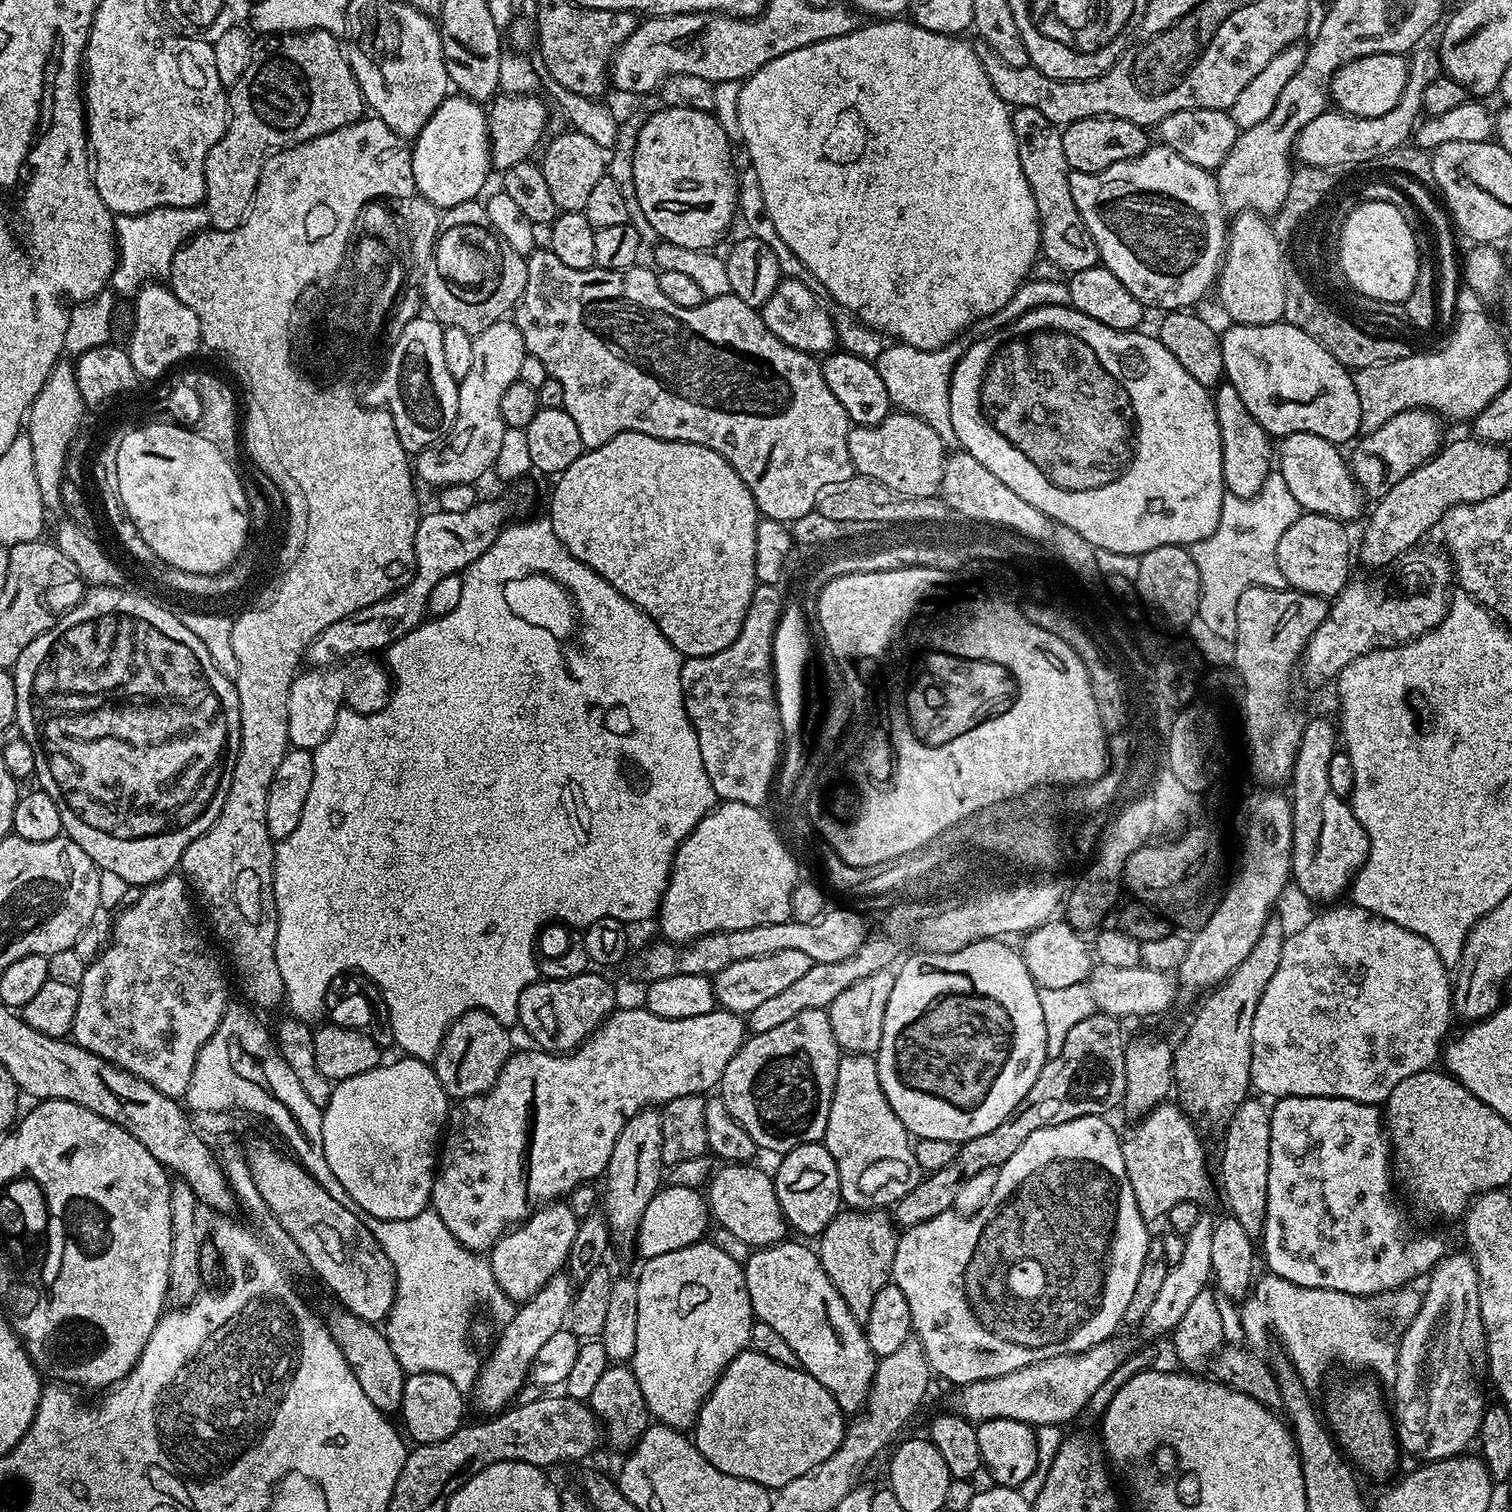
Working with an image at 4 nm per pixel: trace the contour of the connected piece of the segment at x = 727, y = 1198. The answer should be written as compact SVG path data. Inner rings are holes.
M755 1163L729 1164L717 1167L706 1185L706 1199L711 1219L717 1225L742 1238L749 1249L769 1248L786 1236L786 1221L782 1206L778 1206L776 1182Z

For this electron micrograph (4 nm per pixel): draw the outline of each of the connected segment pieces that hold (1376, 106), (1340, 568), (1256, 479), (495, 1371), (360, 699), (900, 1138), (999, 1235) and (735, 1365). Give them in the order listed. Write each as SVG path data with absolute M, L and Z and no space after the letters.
M1375 52L1358 57L1333 74L1330 100L1339 111L1347 112L1350 116L1378 118L1386 114L1386 110L1394 110L1394 106L1398 106L1398 98L1402 98L1407 81L1408 60L1401 53Z
M1304 512L1293 522L1290 530L1286 530L1286 534L1282 534L1282 538L1278 538L1278 566L1286 578L1289 588L1325 598L1339 596L1350 579L1348 571L1352 568L1352 560L1354 564L1354 548L1348 545L1348 532L1344 528L1347 527L1339 520L1317 512Z
M1227 382L1215 389L1216 413L1218 414L1218 430L1222 434L1222 478L1225 489L1231 495L1240 498L1256 496L1262 490L1262 482L1274 471L1274 440L1262 426L1258 426L1258 418L1246 410L1238 390Z
M557 1274L538 1290L528 1300L523 1301L517 1307L514 1318L506 1327L499 1329L500 1337L492 1348L492 1353L480 1365L480 1372L476 1375L474 1397L476 1404L484 1411L484 1414L499 1414L509 1407L517 1399L516 1391L524 1384L524 1379L529 1379L532 1371L532 1362L535 1360L538 1350L553 1334L566 1327L568 1308L572 1305L572 1293L574 1284L567 1275Z
M352 658L335 666L316 666L312 672L301 671L293 680L288 691L288 743L293 748L313 749L319 746L328 736L332 728L332 717L341 705L354 709L356 712L377 712L388 705L388 698L394 687L390 673L383 663L376 658Z
M841 1055L822 1143L838 1166L840 1199L849 1209L891 1209L921 1182L912 1172L919 1168L915 1147L882 1090L875 1055Z
M1087 1116L1086 1118L1074 1118L1074 1122L1062 1122L1062 1126L1046 1126L1046 1130L1034 1130L1034 1134L1030 1134L1030 1138L1026 1138L1026 1142L1022 1142L1022 1146L1018 1146L1015 1154L1006 1163L1000 1165L998 1169L998 1186L994 1186L994 1194L990 1194L990 1202L986 1202L986 1206L982 1206L982 1210L978 1210L972 1216L961 1216L955 1210L943 1212L938 1214L938 1218L930 1218L926 1222L916 1224L913 1228L905 1228L899 1233L900 1241L898 1242L898 1250L894 1250L891 1283L896 1284L898 1290L902 1290L902 1294L906 1294L906 1303L910 1306L910 1318L912 1319L912 1331L915 1339L920 1341L922 1350L928 1359L928 1364L939 1379L941 1376L942 1379L949 1380L953 1384L952 1386L982 1382L983 1380L1010 1374L1014 1370L1022 1370L1024 1366L1030 1366L1055 1356L1074 1355L1076 1352L1089 1350L1096 1343L1100 1343L1103 1340L1111 1340L1117 1335L1116 1327L1121 1327L1124 1324L1126 1306L1130 1306L1130 1298L1134 1298L1134 1286L1138 1286L1138 1274L1142 1274L1142 1262L1146 1262L1146 1250L1150 1239L1150 1233L1148 1233L1150 1224L1149 1221L1142 1218L1142 1214L1138 1210L1138 1202L1134 1202L1134 1190L1130 1190L1130 1178L1126 1178L1126 1163L1123 1161L1122 1140L1119 1135L1116 1137L1115 1130L1107 1124L1108 1122L1103 1116Z
M745 1350L728 1363L720 1381L704 1399L696 1415L694 1443L706 1462L722 1470L722 1474L753 1480L766 1489L775 1490L826 1462L826 1458L838 1450L845 1427L846 1413L822 1382L801 1367L782 1366L774 1362L774 1358L766 1358L766 1354Z

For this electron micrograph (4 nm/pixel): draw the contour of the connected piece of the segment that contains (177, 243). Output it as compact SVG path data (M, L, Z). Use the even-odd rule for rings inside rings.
M203 206L195 208L155 208L149 212L140 212L136 216L116 216L116 247L118 249L118 259L116 268L112 272L110 288L113 293L128 298L135 297L136 293L149 282L156 282L161 279L160 275L167 273L172 266L172 259L177 250L188 243L192 237L196 236L209 227L208 209Z

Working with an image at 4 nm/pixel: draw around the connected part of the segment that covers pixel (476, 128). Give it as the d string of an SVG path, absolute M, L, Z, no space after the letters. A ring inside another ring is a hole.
M450 94L414 138L411 149L411 170L421 199L441 210L475 200L492 172L487 111L465 95Z

